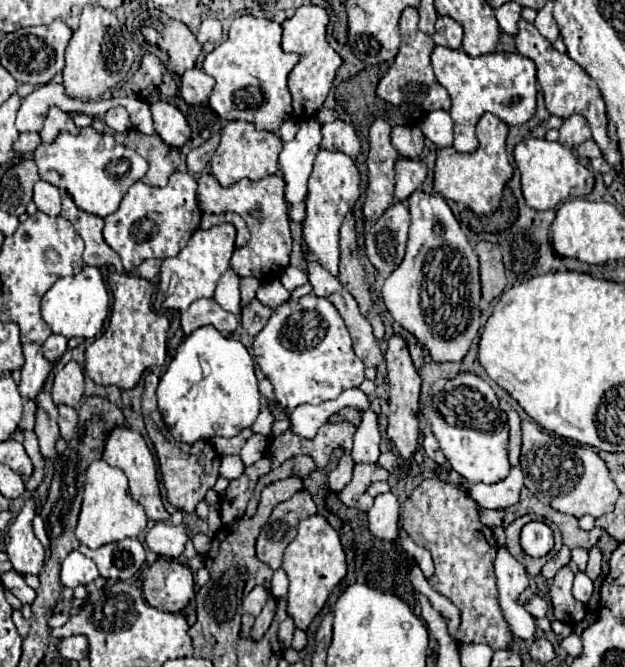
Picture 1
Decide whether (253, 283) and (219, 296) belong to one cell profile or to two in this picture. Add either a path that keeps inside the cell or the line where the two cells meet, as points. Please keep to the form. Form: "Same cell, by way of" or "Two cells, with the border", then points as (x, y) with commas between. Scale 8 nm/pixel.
Two cells, with the border (241, 277), (239, 289), (241, 292), (241, 303), (243, 307)

